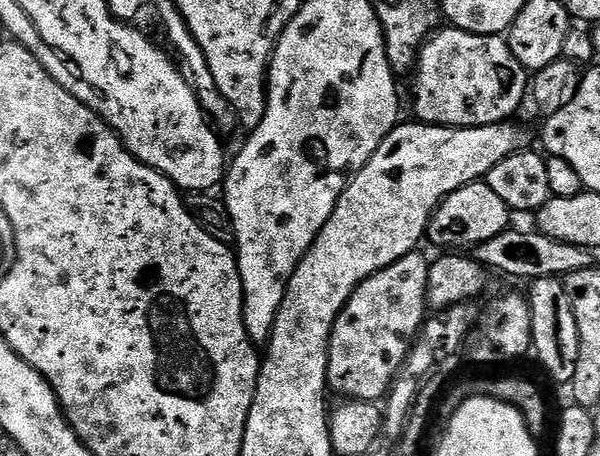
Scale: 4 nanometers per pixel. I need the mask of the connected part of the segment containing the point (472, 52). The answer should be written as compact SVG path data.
M444 29L433 33L415 59L413 115L425 124L437 126L489 126L509 121L524 104L530 89L529 71L512 55L503 37Z

